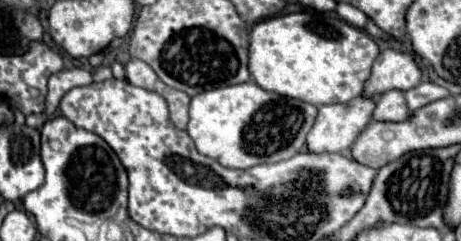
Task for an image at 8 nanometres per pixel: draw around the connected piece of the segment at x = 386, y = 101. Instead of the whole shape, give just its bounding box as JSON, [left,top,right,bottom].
[374,91,410,121]

